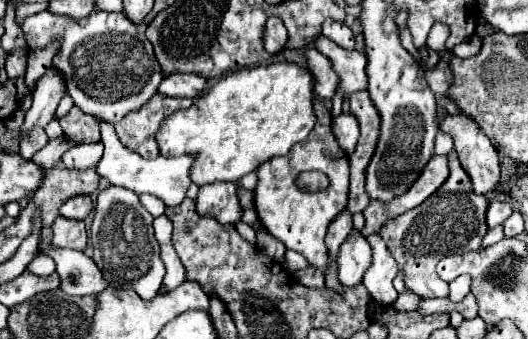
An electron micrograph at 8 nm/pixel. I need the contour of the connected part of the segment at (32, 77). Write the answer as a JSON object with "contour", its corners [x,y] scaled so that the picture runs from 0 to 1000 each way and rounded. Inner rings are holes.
{"contour":[[[61,150],[61,156],[57,156],[53,209],[49,209],[49,221],[45,221],[45,245],[49,245],[53,263],[64,263],[68,239],[87,221],[87,209],[95,204],[91,180],[95,180],[98,156],[102,156],[102,150],[76,150],[76,156],[72,156],[72,150]]]}

